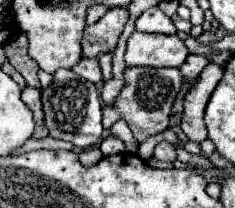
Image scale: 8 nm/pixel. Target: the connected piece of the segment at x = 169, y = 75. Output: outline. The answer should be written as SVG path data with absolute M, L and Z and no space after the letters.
M127 67L125 69L125 89L115 101L115 107L103 109L103 127L109 129L111 123L119 119L119 115L127 121L135 139L143 143L147 137L157 135L167 129L171 105L181 89L181 73L179 69L147 69L147 67Z

